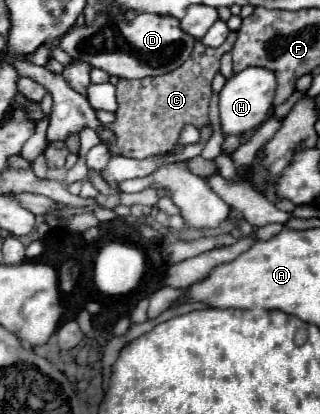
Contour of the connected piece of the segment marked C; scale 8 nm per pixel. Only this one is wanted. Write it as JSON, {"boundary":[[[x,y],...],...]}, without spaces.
{"boundary":[[[230,32],[226,42],[218,48],[208,48],[202,42],[196,42],[192,56],[176,70],[162,76],[140,78],[118,82],[118,112],[112,124],[104,128],[114,132],[116,142],[108,142],[110,152],[126,158],[150,158],[162,152],[168,152],[176,142],[184,124],[194,124],[202,128],[208,124],[208,104],[212,96],[212,80],[220,70],[220,58],[224,52],[230,52],[236,42],[236,32]]]}

